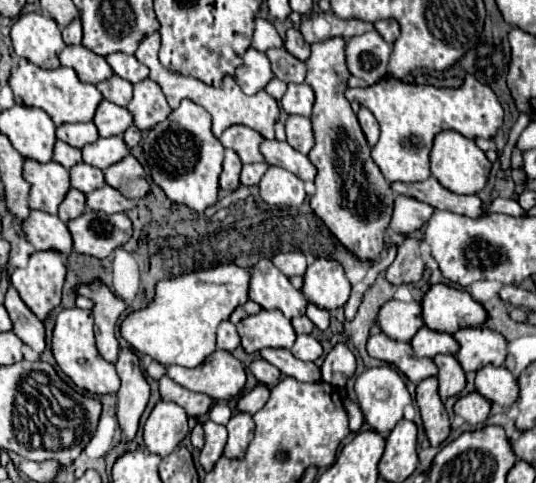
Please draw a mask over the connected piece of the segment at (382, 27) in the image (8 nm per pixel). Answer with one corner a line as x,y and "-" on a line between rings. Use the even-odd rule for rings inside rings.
382,19
382,21
376,21
374,23
374,29
392,45
396,39
398,39
398,35
400,35
400,27
398,27
398,23
394,21
394,19

